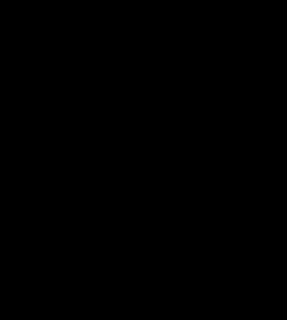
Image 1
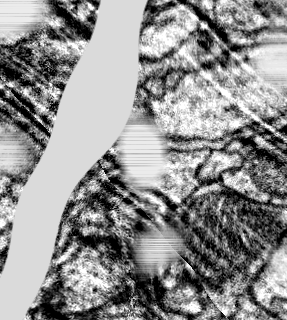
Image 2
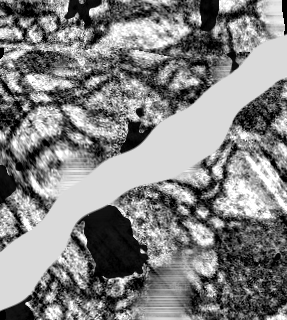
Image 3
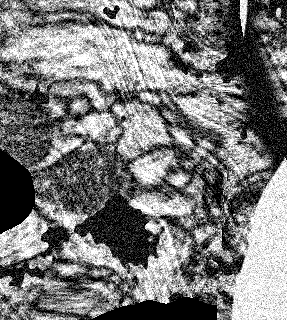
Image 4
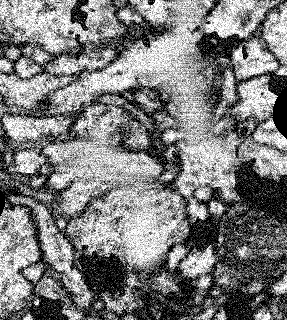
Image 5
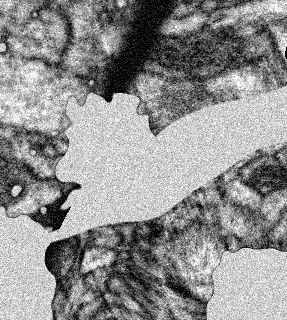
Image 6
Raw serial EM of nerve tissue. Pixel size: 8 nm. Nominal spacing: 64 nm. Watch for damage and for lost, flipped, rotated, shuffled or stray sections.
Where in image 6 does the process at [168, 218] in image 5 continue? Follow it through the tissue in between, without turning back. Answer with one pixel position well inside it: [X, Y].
[195, 263]

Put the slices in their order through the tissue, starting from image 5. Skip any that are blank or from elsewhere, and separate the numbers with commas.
5, 3, 6, 2, 4

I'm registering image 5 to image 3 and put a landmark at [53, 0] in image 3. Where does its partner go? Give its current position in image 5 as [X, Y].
[44, 27]

